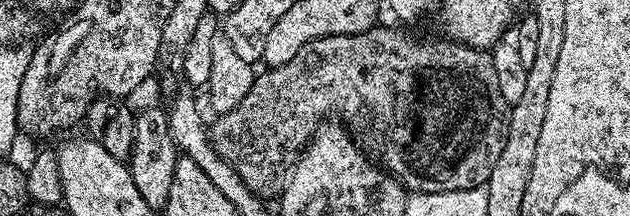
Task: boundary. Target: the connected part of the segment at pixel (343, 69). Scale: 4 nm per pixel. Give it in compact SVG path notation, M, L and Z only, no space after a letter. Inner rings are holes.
M378 23L374 25L372 29L368 29L362 33L356 33L355 35L327 35L323 39L315 39L311 43L307 43L303 47L299 47L299 55L295 55L293 58L287 59L287 63L266 68L264 70L266 73L258 72L256 76L254 76L253 82L251 83L251 91L247 91L247 95L243 97L243 103L239 103L231 111L220 114L220 116L216 118L217 122L215 122L214 125L212 122L211 140L213 146L215 147L215 151L221 158L226 161L226 163L229 164L230 167L235 170L235 172L239 175L239 179L243 179L243 183L247 183L247 187L252 193L255 194L255 196L262 199L270 199L269 197L277 199L280 198L282 193L284 193L285 183L291 172L291 157L289 161L289 153L294 152L293 154L296 154L298 151L304 150L305 146L309 144L309 138L317 132L317 126L322 124L322 122L324 122L326 119L332 118L329 116L331 116L332 113L336 111L336 109L338 109L338 111L341 113L349 113L352 111L352 109L366 109L366 111L369 112L371 116L373 116L374 123L381 125L381 133L383 136L385 136L385 142L383 142L381 145L381 158L379 158L380 164L383 166L385 172L390 173L392 177L397 178L397 180L405 186L406 190L412 191L413 193L446 193L447 191L480 189L482 187L488 186L489 180L491 179L491 171L493 168L495 168L495 163L498 161L500 153L503 152L503 143L507 143L507 131L509 130L509 110L511 108L511 104L509 104L506 99L503 99L503 94L501 91L499 91L498 76L495 75L495 66L492 63L491 52L483 49L473 49L470 47L470 45L460 45L458 41L450 41L448 39L440 40L441 41L436 41L436 39L433 37L416 37L416 35L413 33L404 33L404 31L401 29L392 29L391 26L384 25L384 23Z

